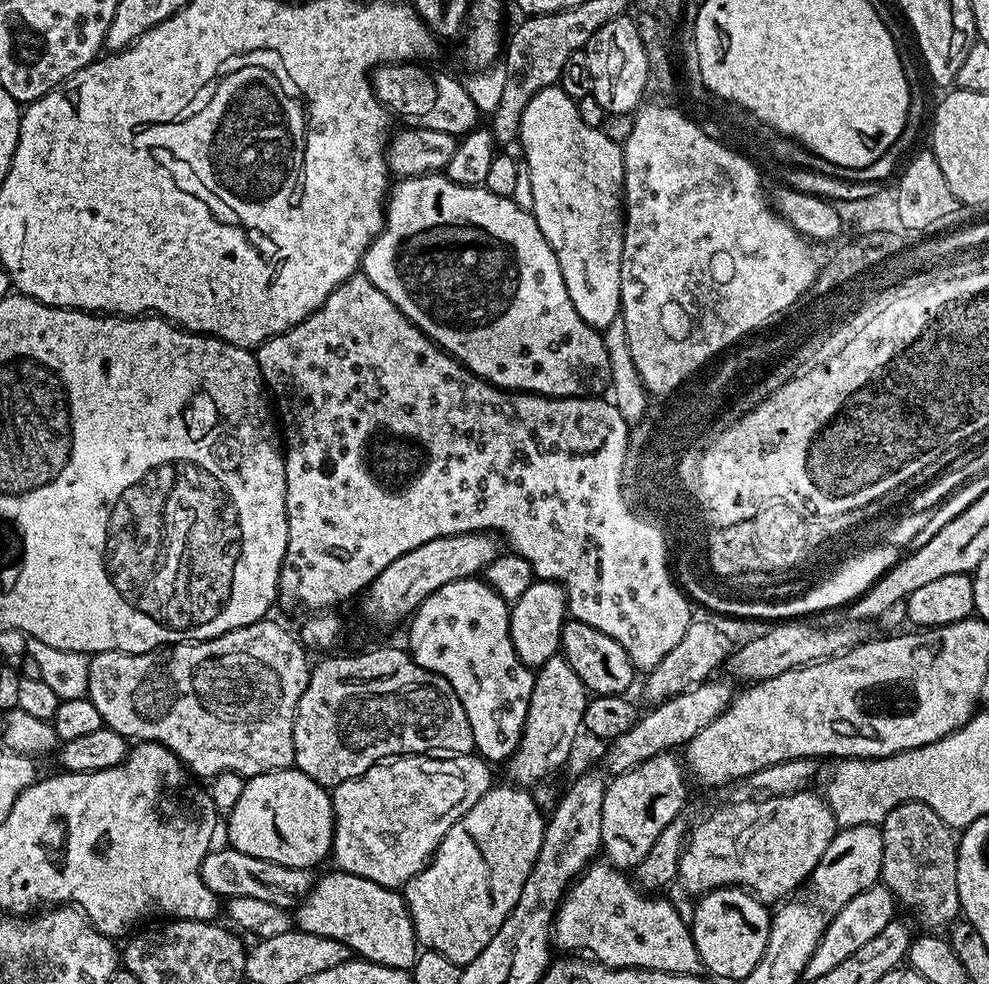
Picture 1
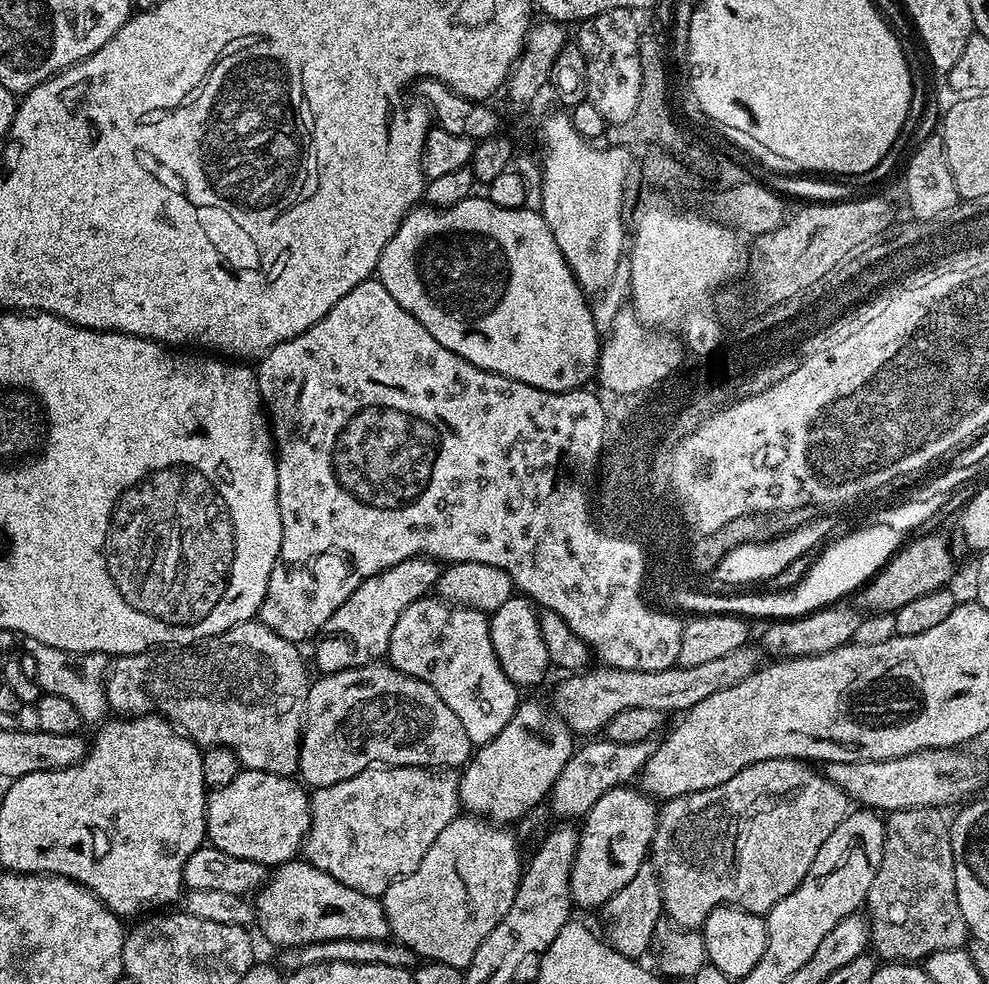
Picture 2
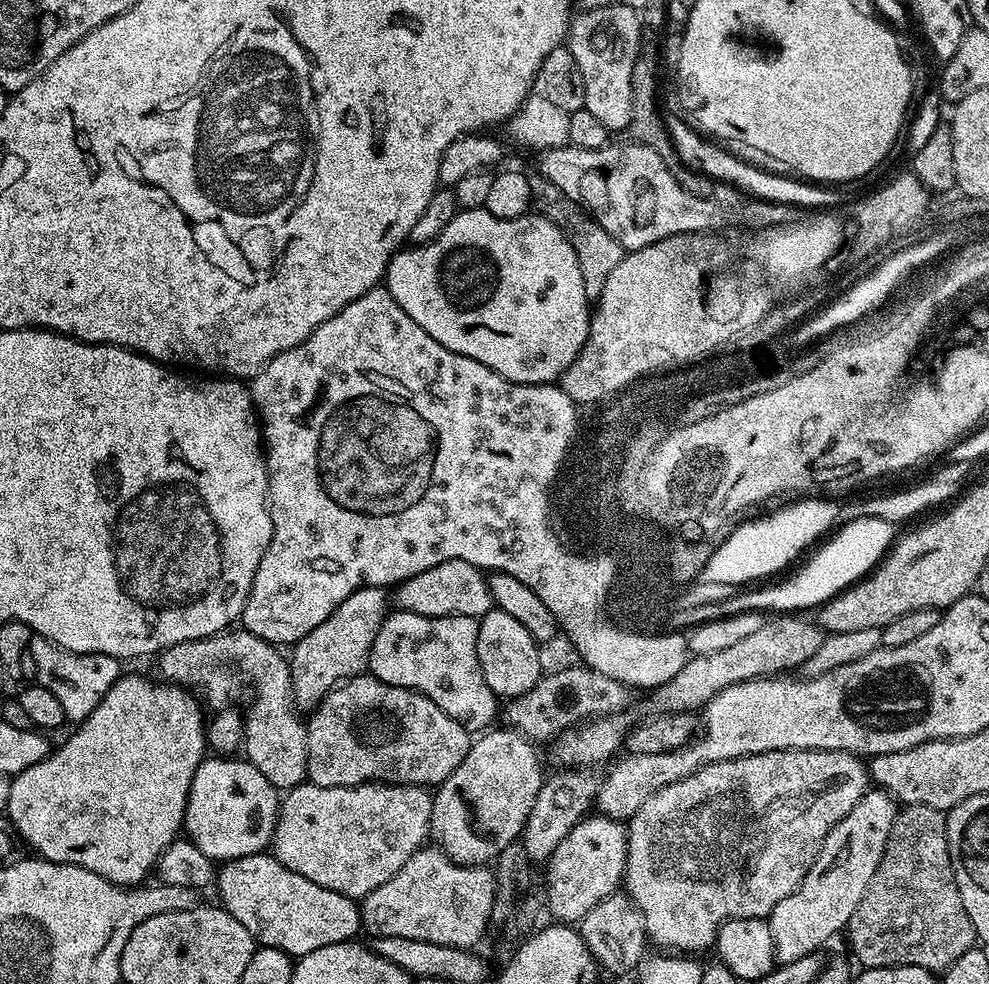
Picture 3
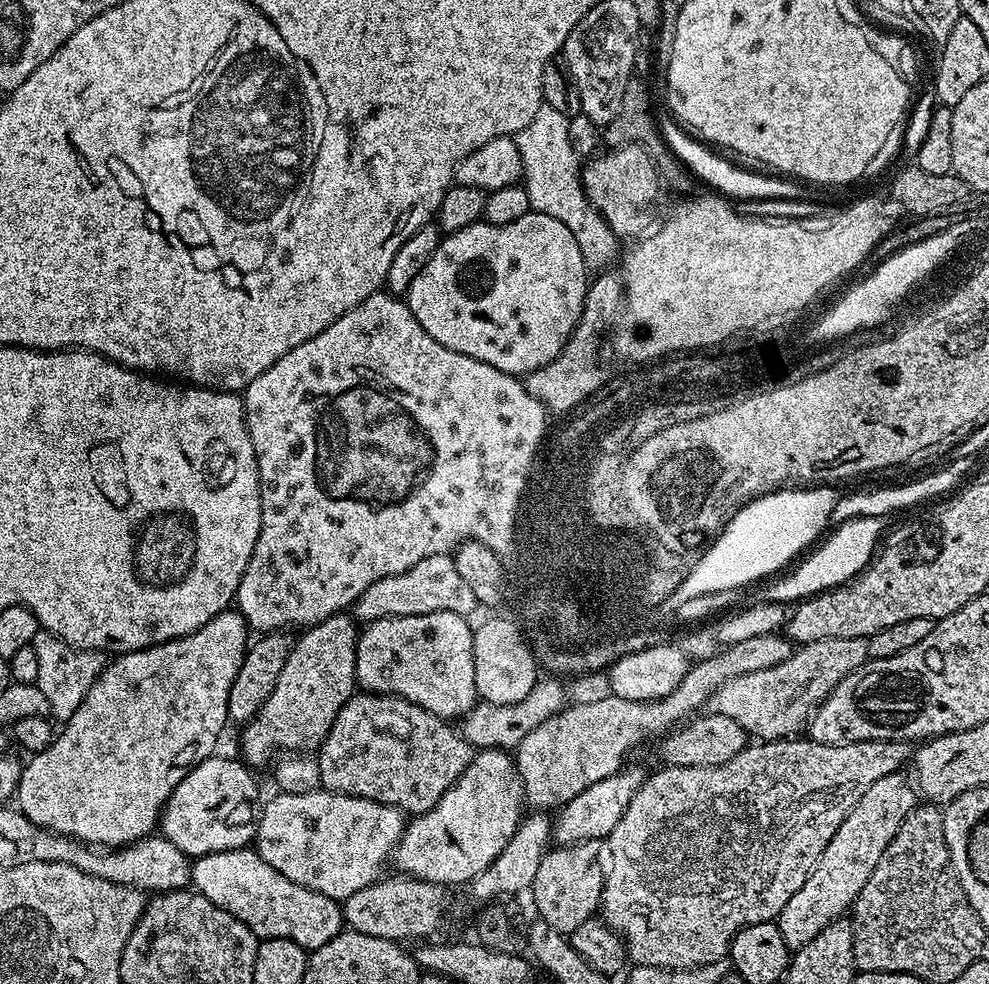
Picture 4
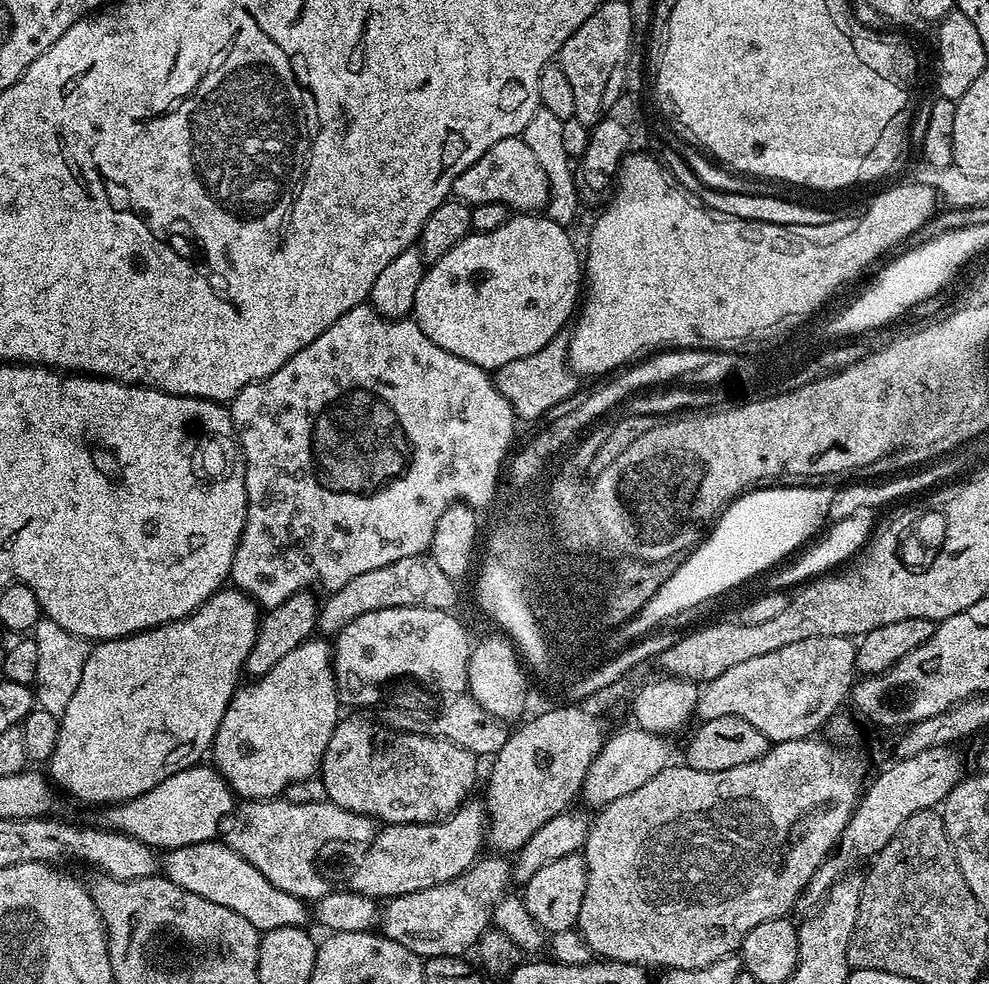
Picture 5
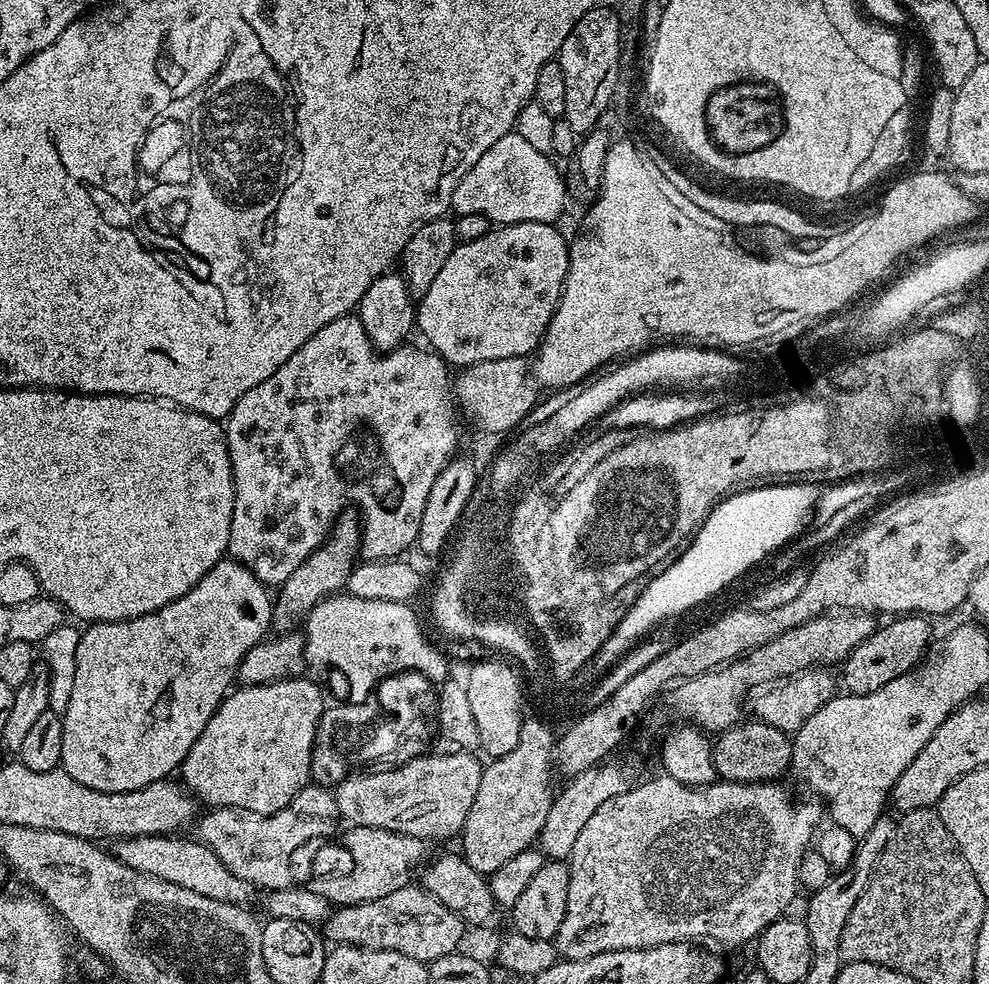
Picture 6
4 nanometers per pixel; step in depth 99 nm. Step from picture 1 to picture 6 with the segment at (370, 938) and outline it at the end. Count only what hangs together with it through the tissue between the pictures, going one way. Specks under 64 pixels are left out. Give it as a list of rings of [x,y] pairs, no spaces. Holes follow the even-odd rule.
[[[169,834],[166,836],[125,836],[115,841],[114,855],[118,862],[130,866],[130,870],[138,870],[142,874],[150,874],[154,878],[162,878],[162,882],[174,882],[174,886],[186,886],[186,890],[194,890],[194,894],[202,894],[206,898],[214,898],[223,904],[247,905],[248,898],[254,893],[253,885],[247,884],[238,874],[230,874],[222,860],[205,844],[195,838],[183,840],[183,835]]]

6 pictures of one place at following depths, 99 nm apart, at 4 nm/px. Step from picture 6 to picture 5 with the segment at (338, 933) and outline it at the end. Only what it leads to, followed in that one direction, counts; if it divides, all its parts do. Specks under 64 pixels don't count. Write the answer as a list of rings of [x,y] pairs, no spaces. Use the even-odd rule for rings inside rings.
[[[477,859],[464,875],[451,884],[440,884],[437,888],[391,897],[383,905],[378,920],[379,931],[422,958],[471,953],[490,924],[490,900],[488,904],[484,895],[499,897],[504,890],[500,888],[510,884],[510,864],[504,861],[507,859],[484,859]]]

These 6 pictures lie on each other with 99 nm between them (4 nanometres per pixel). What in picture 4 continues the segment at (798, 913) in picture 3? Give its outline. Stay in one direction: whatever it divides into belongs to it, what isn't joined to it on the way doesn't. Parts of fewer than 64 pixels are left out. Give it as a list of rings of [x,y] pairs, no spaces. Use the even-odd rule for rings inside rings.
[[[900,772],[878,778],[878,782],[874,782],[874,786],[870,786],[870,790],[866,790],[866,794],[856,800],[850,814],[846,814],[846,818],[837,826],[834,838],[826,842],[826,850],[822,850],[816,859],[802,890],[798,890],[798,894],[794,894],[794,898],[782,906],[778,923],[782,938],[790,950],[806,946],[814,934],[823,930],[831,920],[839,919],[855,904],[862,886],[866,886],[870,874],[874,874],[878,858],[882,858],[898,826],[917,803],[918,792],[913,781],[911,784]]]

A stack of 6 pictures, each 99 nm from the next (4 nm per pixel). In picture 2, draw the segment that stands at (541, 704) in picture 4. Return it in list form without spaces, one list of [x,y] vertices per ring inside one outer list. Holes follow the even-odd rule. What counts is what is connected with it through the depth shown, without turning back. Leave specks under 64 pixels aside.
[[[752,647],[730,650],[726,658],[714,658],[714,662],[702,662],[702,666],[689,668],[673,666],[666,670],[630,670],[592,666],[583,672],[565,675],[550,704],[555,715],[576,734],[599,733],[614,714],[628,710],[630,706],[639,706],[641,710],[658,710],[665,714],[683,714],[689,708],[698,706],[702,698],[710,698],[710,694],[718,694],[718,690],[726,690],[758,671],[762,666],[761,649]],[[595,716],[600,717],[592,720]]]

